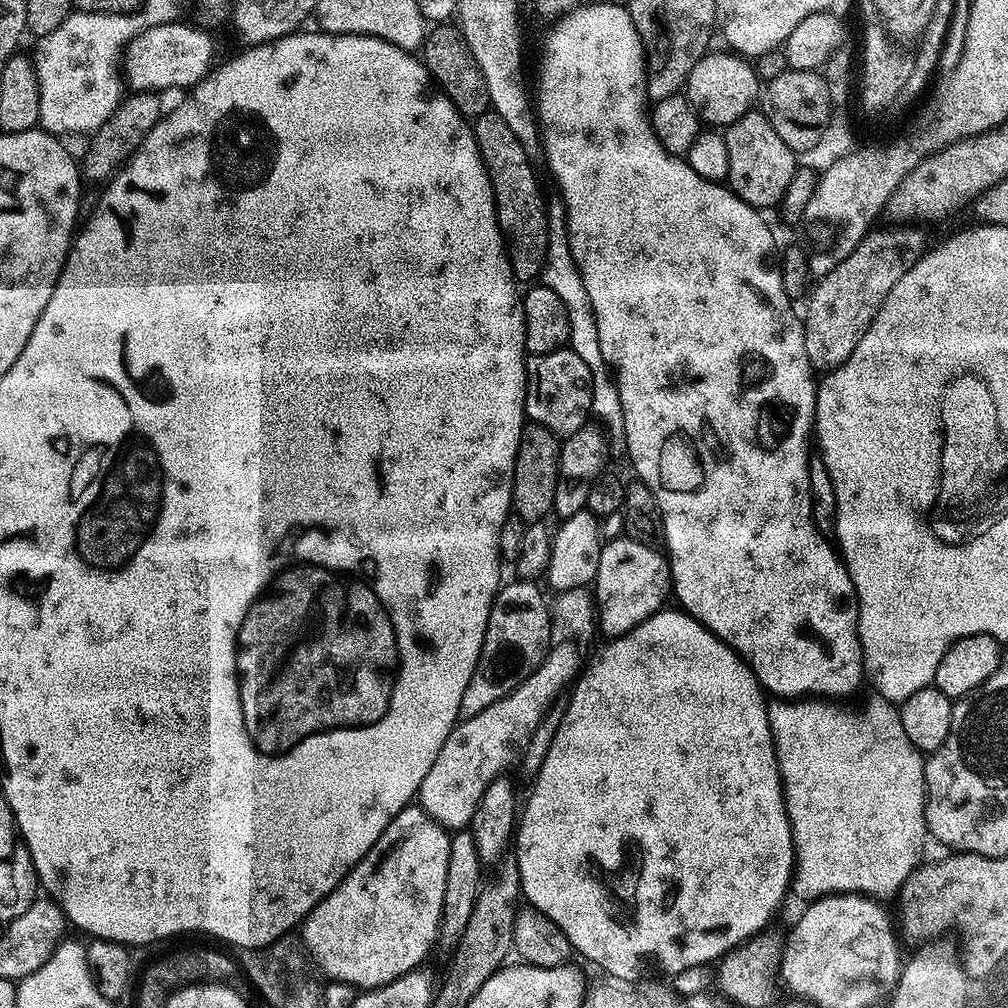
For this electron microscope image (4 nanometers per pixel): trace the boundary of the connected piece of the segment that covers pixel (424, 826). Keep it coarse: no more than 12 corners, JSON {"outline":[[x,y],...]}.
{"outline":[[404,808],[304,917],[329,981],[381,988],[440,933],[452,836]]}

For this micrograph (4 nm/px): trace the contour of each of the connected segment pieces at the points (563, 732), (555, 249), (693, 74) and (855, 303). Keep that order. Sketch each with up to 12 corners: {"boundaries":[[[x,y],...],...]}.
{"boundaries":[[[683,610],[571,685],[520,891],[630,980],[794,871],[769,701]],[[549,193],[538,280],[570,314],[570,347],[590,366],[592,416],[624,434],[622,398],[598,346],[590,294],[568,245],[564,200]],[[709,51],[686,95],[708,126],[753,111],[762,81],[745,57]],[[919,227],[869,231],[819,277],[806,358],[854,354],[894,282],[924,255]]]}

